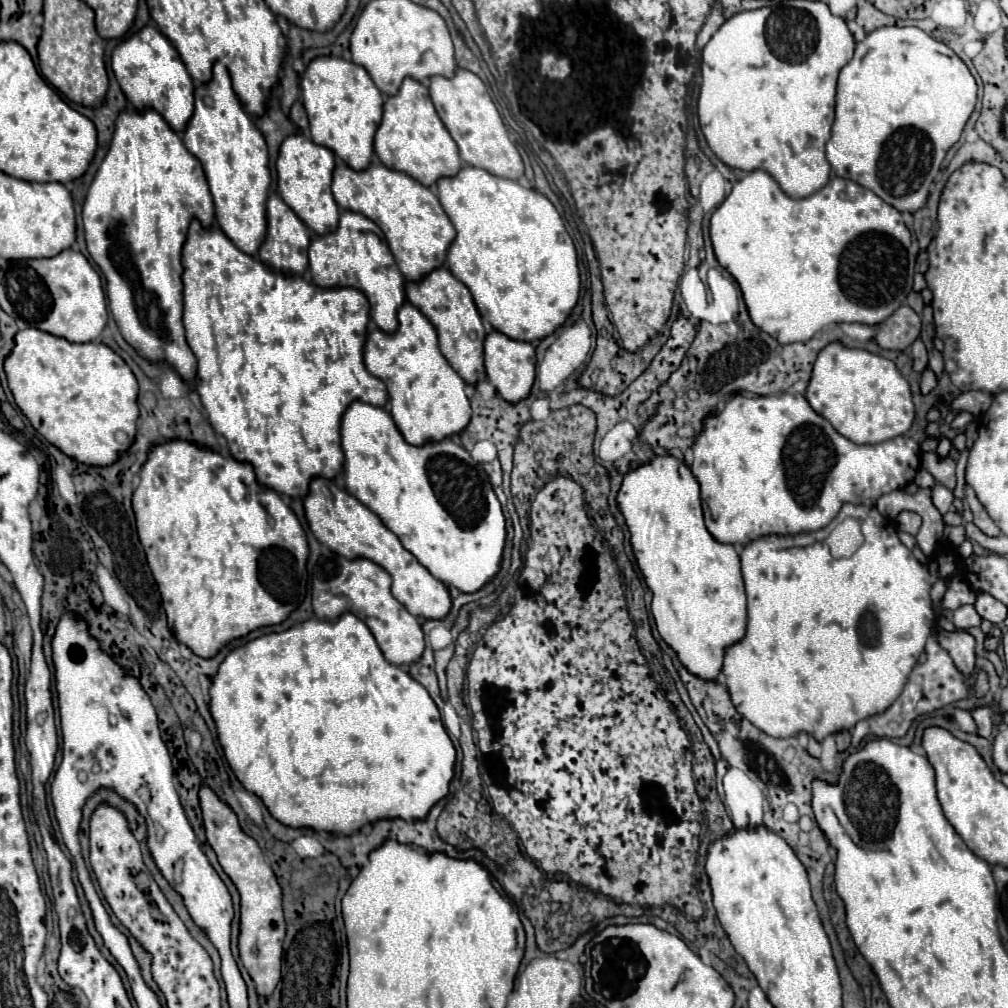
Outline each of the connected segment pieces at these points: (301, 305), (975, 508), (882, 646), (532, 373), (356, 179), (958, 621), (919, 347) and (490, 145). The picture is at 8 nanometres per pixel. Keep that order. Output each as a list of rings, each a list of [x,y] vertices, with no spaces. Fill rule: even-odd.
[[[194,219],[188,231],[188,241],[182,251],[182,263],[184,263],[184,327],[186,327],[186,339],[190,349],[194,351],[198,359],[198,373],[196,373],[196,391],[200,395],[200,401],[208,413],[208,421],[212,423],[214,431],[222,435],[228,441],[230,455],[236,461],[250,463],[254,467],[256,479],[262,487],[272,489],[276,493],[284,493],[288,497],[306,497],[308,485],[312,479],[334,479],[344,463],[344,451],[340,447],[340,419],[348,405],[352,401],[362,401],[374,407],[384,407],[388,403],[388,391],[386,385],[370,375],[364,367],[364,343],[368,333],[368,317],[370,317],[370,305],[364,293],[350,287],[334,287],[334,289],[320,289],[314,283],[304,281],[298,275],[282,275],[274,273],[270,267],[266,267],[260,259],[250,257],[242,253],[220,229],[212,227],[210,231],[202,229],[202,225]]]
[[[966,487],[966,503],[968,503],[968,507],[970,507],[972,515],[974,515],[974,525],[976,525],[984,535],[988,535],[988,537],[998,537],[998,535],[1002,535],[1000,529],[996,527],[996,523],[994,523],[994,521],[988,517],[988,513],[984,511],[982,503],[978,501],[978,497],[974,495],[972,487]]]
[[[848,503],[840,509],[840,513],[834,517],[834,521],[820,531],[798,533],[792,537],[790,535],[784,535],[784,537],[766,535],[766,537],[752,541],[750,545],[744,547],[740,561],[742,561],[742,577],[744,577],[744,585],[746,585],[746,595],[748,595],[748,629],[746,629],[746,637],[740,643],[726,649],[724,669],[722,669],[732,703],[740,715],[744,715],[754,727],[758,727],[760,731],[764,731],[770,737],[792,737],[798,733],[808,733],[818,743],[822,743],[822,739],[832,733],[840,733],[844,729],[850,731],[850,729],[854,729],[854,725],[858,721],[878,715],[878,713],[884,713],[898,699],[898,695],[902,693],[902,689],[908,681],[910,671],[914,669],[914,665],[918,663],[918,657],[924,651],[928,635],[936,627],[936,613],[934,613],[932,599],[930,599],[930,587],[932,587],[930,571],[912,555],[912,551],[906,545],[902,545],[902,541],[898,539],[898,529],[896,529],[894,521],[888,521],[886,517],[882,517],[876,507]],[[846,517],[854,517],[854,519],[862,521],[864,545],[850,559],[834,559],[826,545],[826,537]]]
[[[492,331],[484,341],[484,359],[486,359],[486,373],[488,381],[496,387],[496,393],[506,399],[508,403],[518,403],[530,395],[536,377],[536,355],[534,345],[524,341],[512,341],[510,337]]]
[[[372,163],[364,171],[338,165],[334,171],[332,193],[342,209],[362,213],[382,229],[406,281],[420,281],[434,269],[446,265],[446,251],[456,237],[456,229],[432,189],[424,187],[410,175],[388,169],[380,163]]]
[[[962,605],[952,613],[952,623],[958,629],[966,629],[966,627],[978,627],[980,625],[980,615],[974,611],[972,605]]]
[[[916,339],[912,343],[912,359],[914,359],[916,371],[924,371],[928,367],[928,355],[926,355],[926,347],[924,347],[922,339]]]
[[[456,69],[452,79],[432,77],[430,79],[430,97],[432,103],[450,131],[452,139],[460,149],[460,157],[466,165],[486,169],[496,177],[504,179],[520,179],[524,175],[524,161],[516,149],[516,145],[508,137],[508,129],[488,95],[482,79],[466,69]]]

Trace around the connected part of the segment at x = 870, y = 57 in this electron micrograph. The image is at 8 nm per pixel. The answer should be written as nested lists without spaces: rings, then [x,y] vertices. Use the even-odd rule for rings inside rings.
[[[892,25],[892,27],[880,27],[878,31],[872,31],[866,35],[864,41],[856,43],[856,53],[854,57],[850,59],[850,63],[840,71],[840,77],[838,77],[838,91],[836,91],[836,119],[834,119],[834,125],[831,128],[831,137],[826,145],[826,159],[830,161],[834,173],[838,177],[844,177],[844,179],[852,179],[856,181],[858,185],[874,191],[882,201],[890,203],[894,209],[898,209],[900,213],[908,211],[908,213],[914,213],[918,211],[920,207],[924,207],[926,199],[928,199],[928,189],[930,189],[930,183],[934,181],[936,173],[940,171],[940,165],[946,157],[946,151],[960,139],[962,135],[962,129],[968,121],[968,117],[972,115],[974,111],[974,105],[976,105],[976,81],[972,77],[972,73],[968,71],[968,67],[962,63],[962,59],[944,43],[932,39],[930,35],[926,35],[922,29],[918,27],[898,27],[898,25]]]

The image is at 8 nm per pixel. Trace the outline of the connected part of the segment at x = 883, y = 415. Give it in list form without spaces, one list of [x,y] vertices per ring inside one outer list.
[[[830,343],[826,345],[812,371],[812,379],[806,391],[808,403],[818,411],[818,415],[826,417],[834,429],[844,435],[846,439],[854,443],[882,443],[888,439],[894,439],[898,435],[904,435],[912,421],[914,421],[914,403],[912,403],[912,393],[908,381],[900,375],[896,365],[890,359],[884,359],[880,355],[868,353],[864,349],[848,349],[840,343]]]

